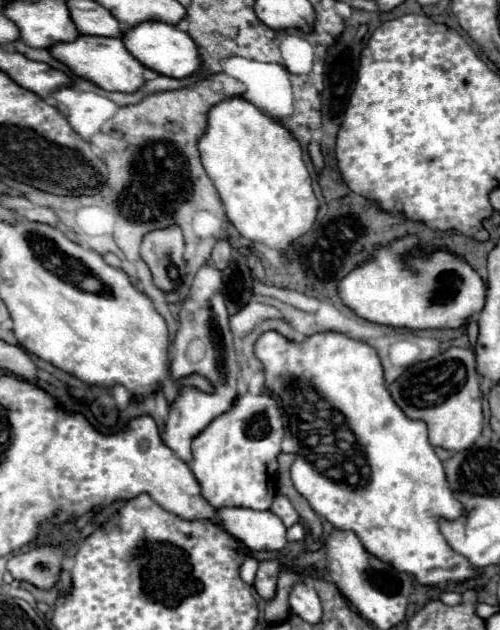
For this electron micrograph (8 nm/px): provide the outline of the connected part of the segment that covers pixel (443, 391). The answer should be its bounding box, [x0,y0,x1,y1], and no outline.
[389,348,481,452]

